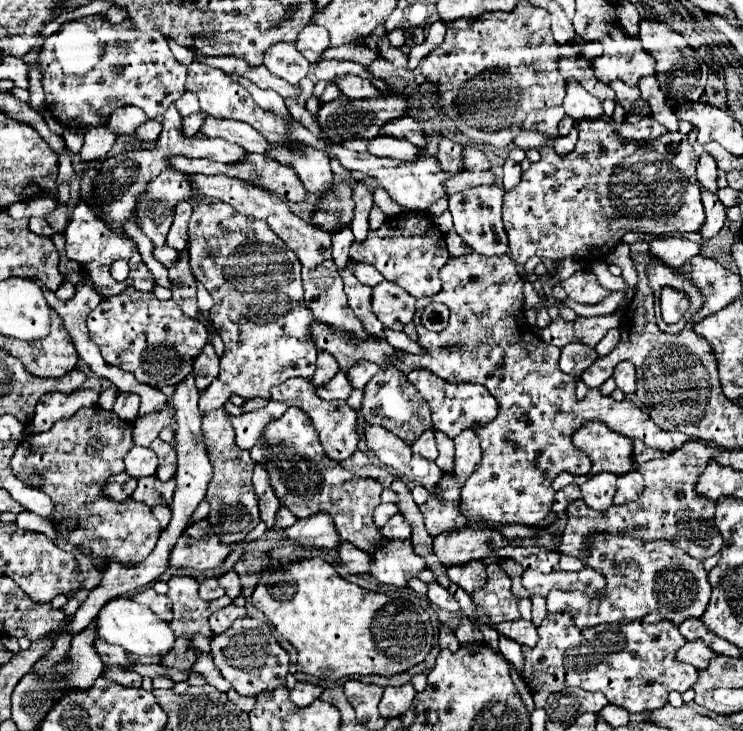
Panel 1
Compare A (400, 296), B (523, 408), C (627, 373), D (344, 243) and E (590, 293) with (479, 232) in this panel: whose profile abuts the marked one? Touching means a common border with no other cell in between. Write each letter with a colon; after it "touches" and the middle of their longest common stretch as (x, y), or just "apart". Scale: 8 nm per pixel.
A: apart
B: touches (488, 255)
C: apart
D: apart
E: apart

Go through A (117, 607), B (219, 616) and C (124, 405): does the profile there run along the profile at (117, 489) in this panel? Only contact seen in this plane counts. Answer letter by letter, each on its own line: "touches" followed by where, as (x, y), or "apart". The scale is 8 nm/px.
A: apart
B: apart
C: apart

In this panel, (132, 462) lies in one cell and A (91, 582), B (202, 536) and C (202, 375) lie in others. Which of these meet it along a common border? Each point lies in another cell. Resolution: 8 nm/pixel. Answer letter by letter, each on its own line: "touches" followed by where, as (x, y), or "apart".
A: touches (123, 458)
B: apart
C: apart

